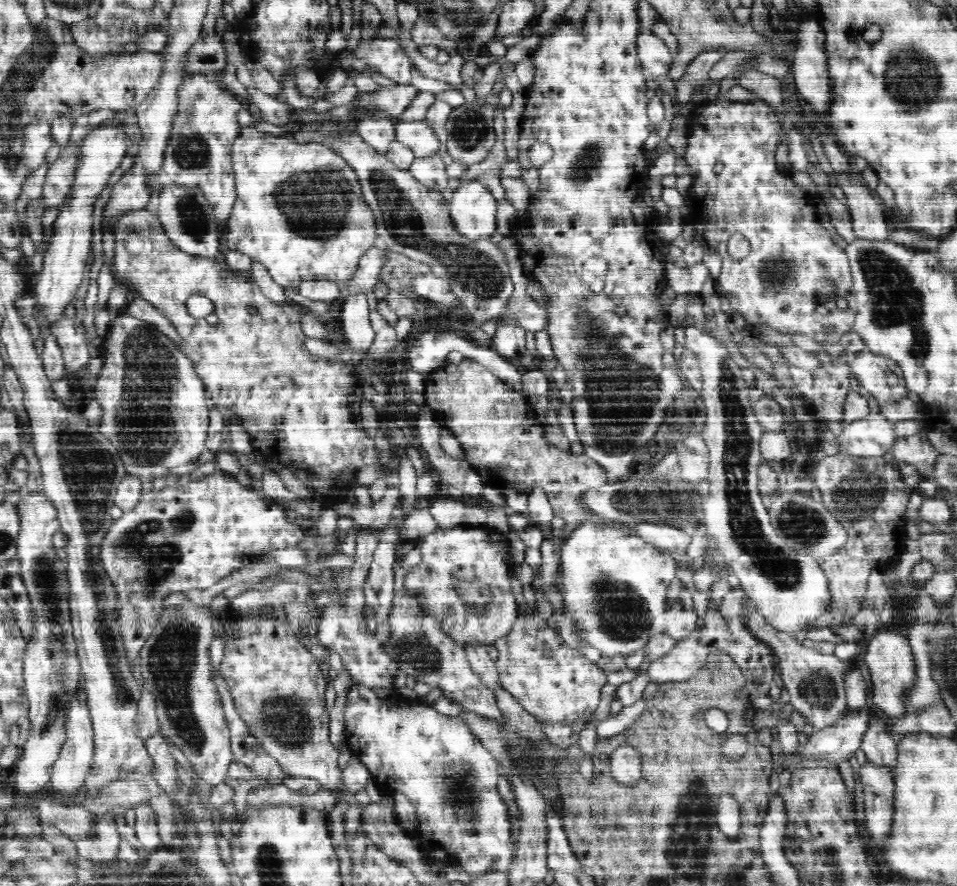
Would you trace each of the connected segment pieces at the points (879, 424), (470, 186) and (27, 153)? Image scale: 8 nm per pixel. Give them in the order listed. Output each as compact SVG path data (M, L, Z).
M880 413L869 414L862 420L855 420L849 423L843 423L841 435L836 438L839 442L839 452L846 455L860 457L882 457L888 454L896 442L897 436L894 432L893 423L884 418Z
M479 180L462 182L453 192L449 210L455 228L466 239L480 241L495 233L498 202Z
M49 121L32 122L25 128L24 163L29 166L30 174L36 172L54 144Z

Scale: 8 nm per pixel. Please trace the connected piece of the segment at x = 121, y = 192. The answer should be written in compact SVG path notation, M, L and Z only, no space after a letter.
M138 160L136 162L138 164L136 166L133 164L110 192L110 200L103 212L108 223L114 221L119 214L145 208L152 197L152 194L148 194L148 185L146 185L146 169L141 162Z

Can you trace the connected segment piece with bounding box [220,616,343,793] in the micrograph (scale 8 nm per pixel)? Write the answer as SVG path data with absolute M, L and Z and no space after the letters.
M250 616L240 620L240 628L242 634L225 646L220 674L250 734L288 776L313 778L328 793L342 789L339 751L332 748L328 740L327 683L319 662L308 648L300 646L299 638L288 623Z

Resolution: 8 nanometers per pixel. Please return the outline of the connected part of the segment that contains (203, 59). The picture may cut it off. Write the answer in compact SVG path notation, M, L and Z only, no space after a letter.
M216 34L204 35L188 50L186 54L186 72L208 73L224 69L226 66L226 46L223 39Z

